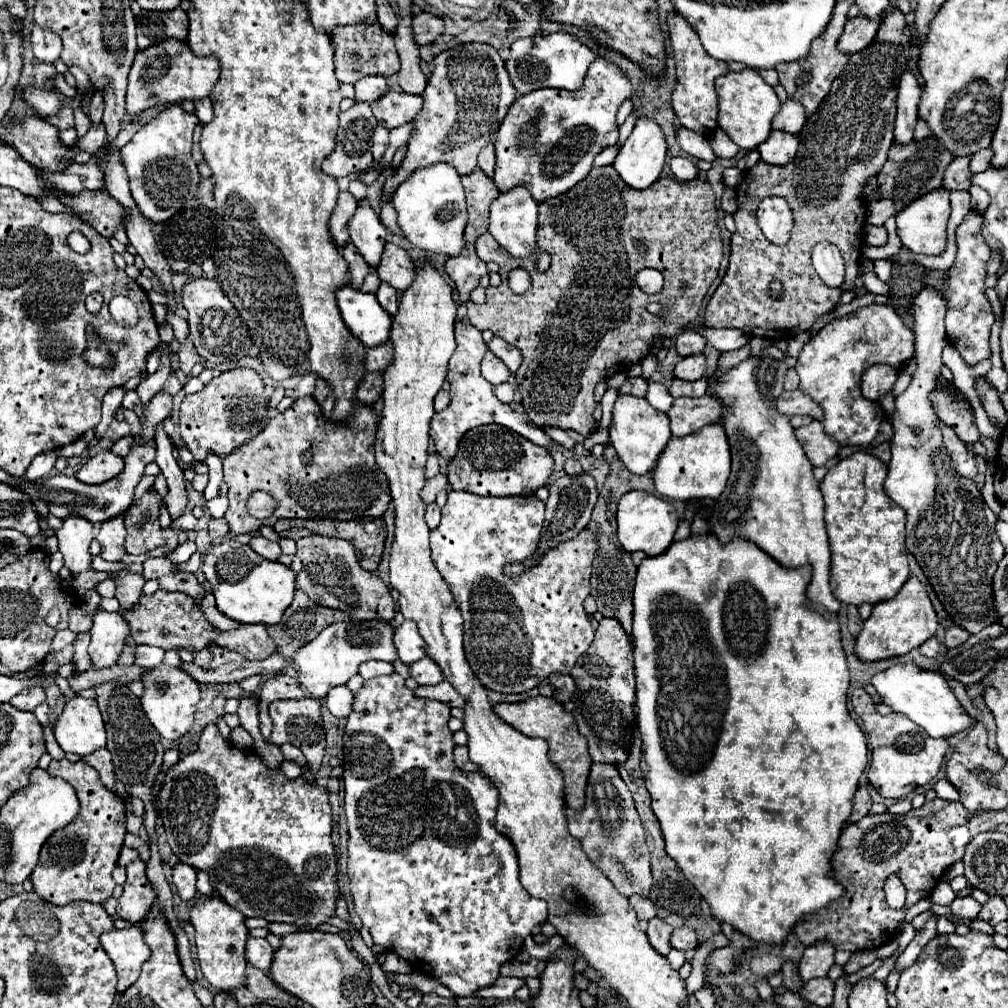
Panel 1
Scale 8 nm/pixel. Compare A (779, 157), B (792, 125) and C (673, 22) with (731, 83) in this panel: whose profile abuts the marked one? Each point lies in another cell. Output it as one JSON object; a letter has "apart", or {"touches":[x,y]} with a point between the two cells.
{"A":{"touches":[764,140]},"B":{"touches":[774,115]},"C":{"touches":[717,96]}}

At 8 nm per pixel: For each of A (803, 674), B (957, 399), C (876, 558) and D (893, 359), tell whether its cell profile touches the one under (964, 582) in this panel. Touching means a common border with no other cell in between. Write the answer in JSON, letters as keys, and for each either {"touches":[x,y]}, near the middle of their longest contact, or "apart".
{"A":"apart","B":{"touches":[931,404]},"C":{"touches":[898,506]},"D":{"touches":[913,340]}}

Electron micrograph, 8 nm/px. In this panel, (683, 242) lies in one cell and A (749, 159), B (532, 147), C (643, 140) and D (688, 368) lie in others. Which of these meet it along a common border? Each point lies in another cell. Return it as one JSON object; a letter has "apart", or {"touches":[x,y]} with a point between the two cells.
{"A":"apart","B":{"touches":[568,189]},"C":{"touches":[629,184]},"D":"apart"}

